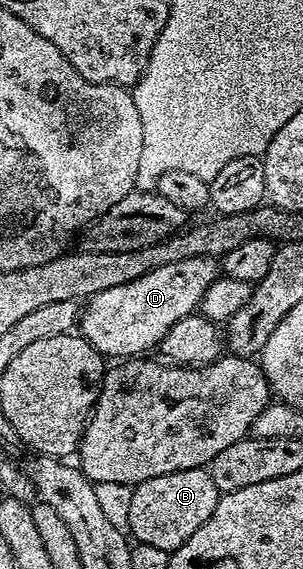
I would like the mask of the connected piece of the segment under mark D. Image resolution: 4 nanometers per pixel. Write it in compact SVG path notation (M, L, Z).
M189 257L174 263L164 263L162 267L140 275L140 279L120 283L120 287L108 287L89 298L80 309L80 335L107 359L133 359L145 354L150 351L146 349L161 344L164 335L177 321L191 316L199 308L205 291L219 276L220 265L213 257Z

